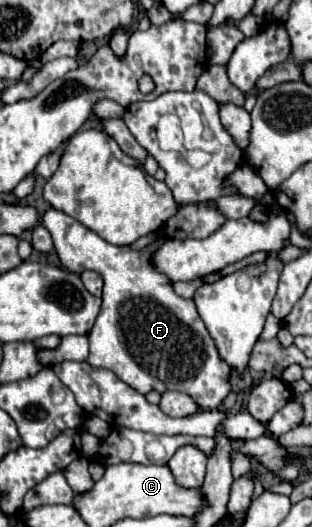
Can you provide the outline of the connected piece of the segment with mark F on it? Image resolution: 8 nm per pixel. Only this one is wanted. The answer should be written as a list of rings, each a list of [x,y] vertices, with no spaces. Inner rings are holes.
[[[52,207],[42,213],[42,225],[52,235],[54,245],[58,243],[62,267],[72,273],[92,269],[104,277],[102,309],[92,333],[88,333],[90,357],[86,361],[94,369],[116,373],[120,381],[142,395],[152,389],[158,393],[182,391],[188,393],[200,409],[218,409],[230,393],[230,369],[220,361],[194,301],[178,297],[170,279],[154,267],[154,251],[162,247],[166,237],[156,235],[144,249],[116,247],[74,217]]]

